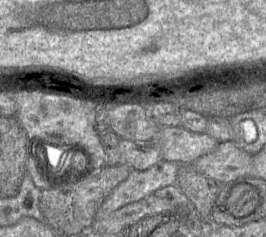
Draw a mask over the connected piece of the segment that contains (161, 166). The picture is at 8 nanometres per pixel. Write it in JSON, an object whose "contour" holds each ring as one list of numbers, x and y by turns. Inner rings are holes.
{"contour":[[160,160,143,171,131,169,128,177,102,202,95,214,95,221,104,219,129,203,152,195,158,189,176,184,179,167,179,163]]}

